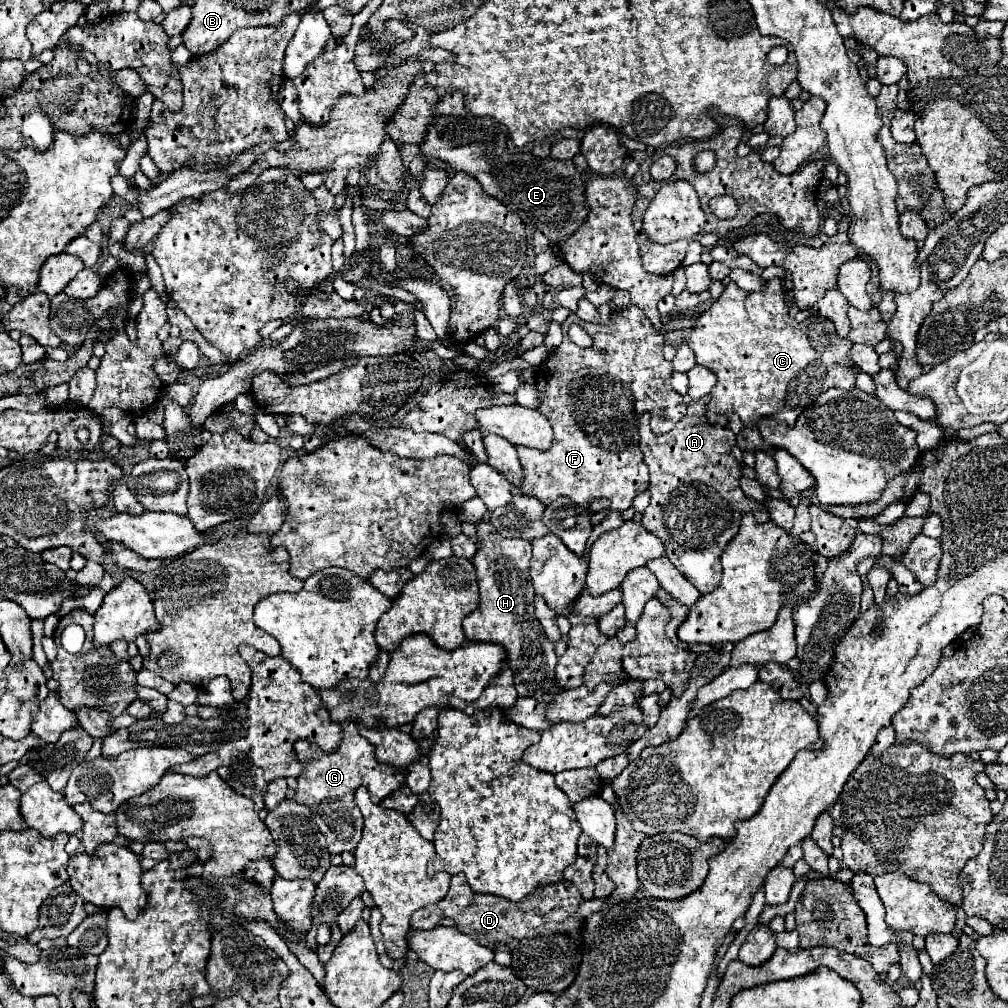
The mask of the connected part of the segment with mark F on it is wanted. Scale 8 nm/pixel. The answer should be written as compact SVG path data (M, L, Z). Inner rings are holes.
M626 306L622 312L611 317L610 324L591 324L578 320L578 316L570 314L568 320L562 324L564 340L554 350L554 356L550 356L550 362L540 368L536 374L536 388L538 388L538 412L542 412L554 430L552 448L548 450L536 450L526 446L516 446L516 454L524 472L524 480L520 484L522 494L538 498L542 504L550 504L556 496L568 496L578 506L582 506L588 514L594 514L590 510L590 502L594 498L608 498L612 512L624 512L630 508L636 494L644 492L648 488L648 468L642 460L642 452L638 448L638 428L640 418L644 412L660 414L664 408L664 424L650 424L654 434L670 432L676 422L684 416L686 406L682 402L682 396L672 390L670 378L672 378L672 364L662 356L664 348L664 336L656 332L650 324L650 320L644 316L642 310L634 306ZM570 324L580 324L584 327L594 344L590 348L580 348L568 338Z

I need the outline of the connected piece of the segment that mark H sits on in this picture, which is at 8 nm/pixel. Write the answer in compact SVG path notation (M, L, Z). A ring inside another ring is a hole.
M486 520L476 524L476 538L478 550L472 564L476 570L480 602L478 608L464 618L464 634L468 640L502 644L508 654L508 666L512 672L520 672L514 674L518 694L542 698L542 694L554 686L558 658L552 642L546 640L546 634L534 616L534 588L528 576L532 546L522 538L502 538Z

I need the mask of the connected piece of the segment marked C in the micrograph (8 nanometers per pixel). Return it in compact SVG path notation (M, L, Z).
M780 278L768 280L766 286L758 292L740 290L734 282L730 282L724 288L722 296L700 314L696 326L692 328L688 344L694 350L698 364L706 366L718 376L718 384L710 392L712 400L706 410L710 422L716 422L718 412L734 412L740 416L742 424L756 424L762 416L772 416L792 426L802 408L806 408L806 404L812 404L828 388L854 388L858 372L856 364L848 358L852 342L838 336L834 324L828 318L810 316L802 324L796 324L796 320L788 316Z

